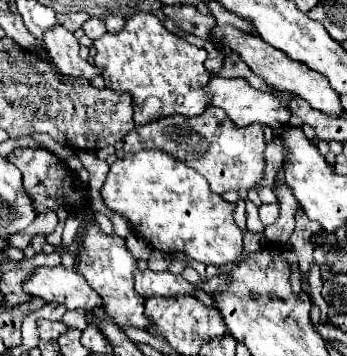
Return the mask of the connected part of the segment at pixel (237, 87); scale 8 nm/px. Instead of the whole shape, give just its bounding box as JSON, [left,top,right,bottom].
[205,77,293,127]

